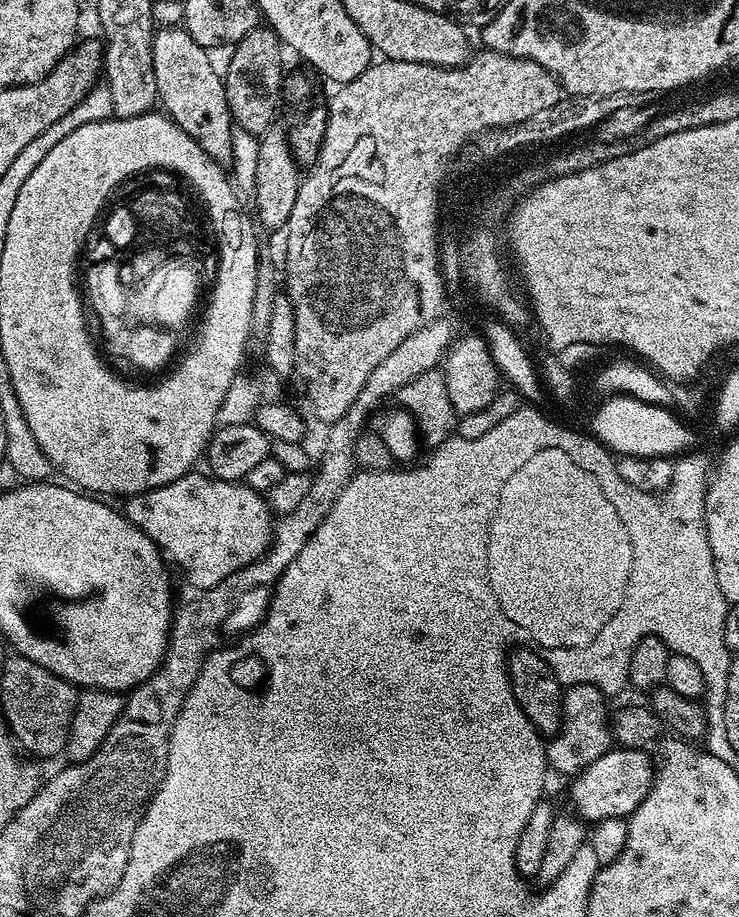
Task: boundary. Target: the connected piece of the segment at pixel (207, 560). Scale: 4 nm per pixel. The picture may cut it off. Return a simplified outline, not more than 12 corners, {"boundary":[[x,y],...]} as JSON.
{"boundary":[[193,470],[122,511],[193,589],[261,559],[267,499]]}

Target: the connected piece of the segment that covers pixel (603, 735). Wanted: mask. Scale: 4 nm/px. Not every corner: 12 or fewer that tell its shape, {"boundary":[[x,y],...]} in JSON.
{"boundary":[[592,684],[564,692],[547,741],[551,771],[579,773],[613,747],[609,701]]}

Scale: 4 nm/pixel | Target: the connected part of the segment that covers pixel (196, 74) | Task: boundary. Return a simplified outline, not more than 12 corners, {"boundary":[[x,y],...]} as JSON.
{"boundary":[[182,26],[153,35],[163,111],[231,165],[232,115],[209,49]]}

